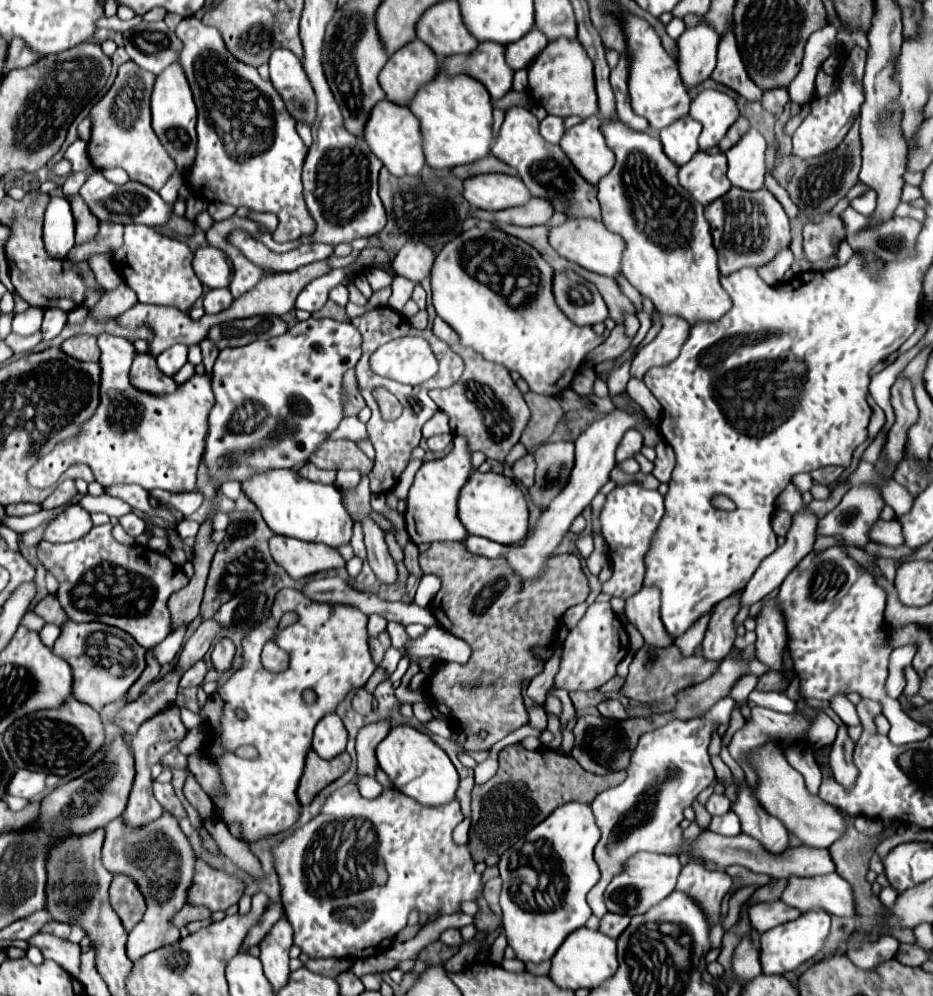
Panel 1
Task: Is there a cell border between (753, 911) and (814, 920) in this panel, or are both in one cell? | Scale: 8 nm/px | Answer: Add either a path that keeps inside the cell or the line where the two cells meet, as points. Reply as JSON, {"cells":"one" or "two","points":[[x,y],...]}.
{"cells":"two","points":[[759,935],[765,934],[768,930],[780,924],[791,922],[803,913]]}

